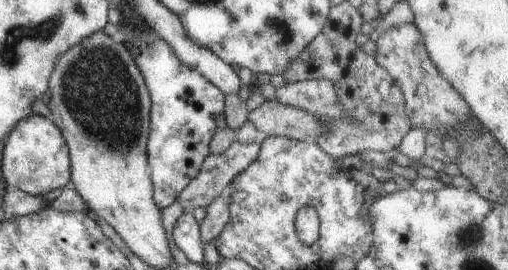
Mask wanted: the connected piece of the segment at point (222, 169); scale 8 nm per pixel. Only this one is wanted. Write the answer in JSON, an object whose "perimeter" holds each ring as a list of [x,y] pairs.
{"perimeter":[[[261,138],[252,143],[243,144],[237,140],[229,143],[227,150],[221,154],[210,153],[202,162],[199,174],[181,191],[177,201],[181,203],[185,212],[191,212],[193,208],[208,207],[217,198],[223,189],[232,182],[242,170],[245,170],[259,154]]]}

